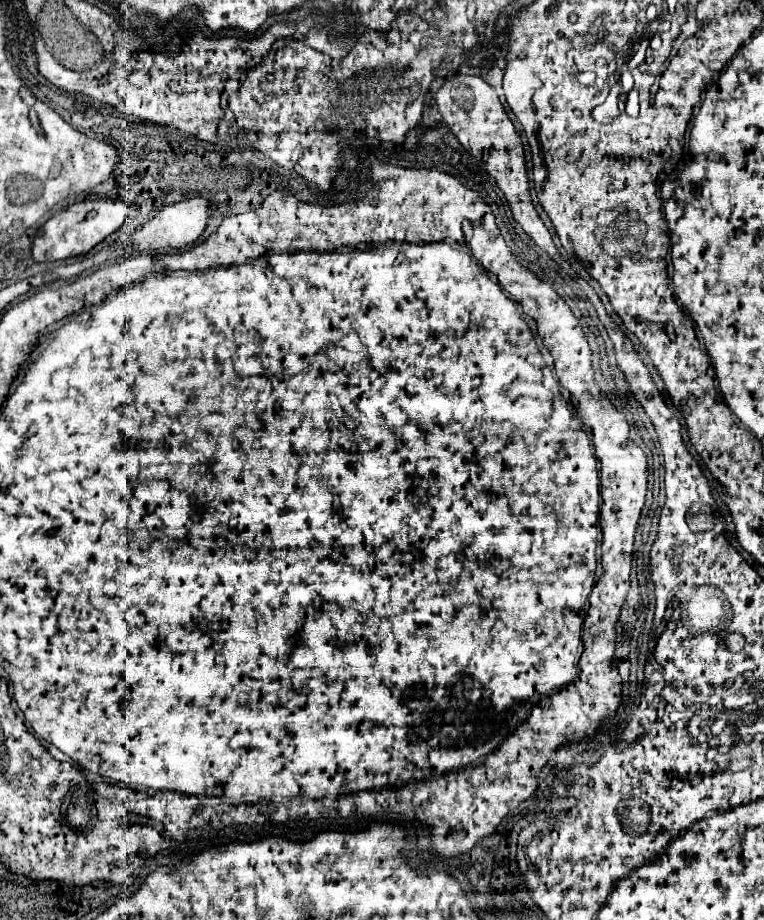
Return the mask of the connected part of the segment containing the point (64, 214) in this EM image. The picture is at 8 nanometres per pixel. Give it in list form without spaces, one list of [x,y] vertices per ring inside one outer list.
[[[91,197],[69,205],[67,209],[55,213],[35,235],[33,239],[33,259],[35,261],[59,261],[89,253],[97,243],[101,243],[107,235],[117,231],[127,217],[127,205],[121,199],[103,199]]]

